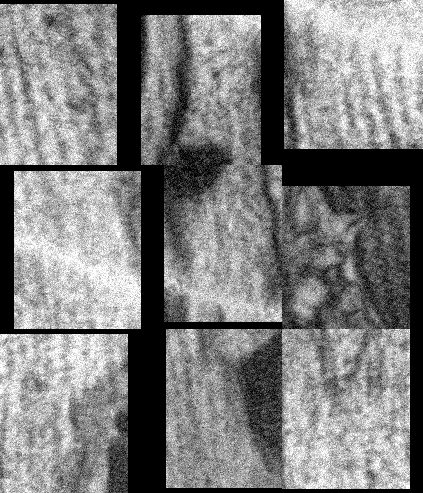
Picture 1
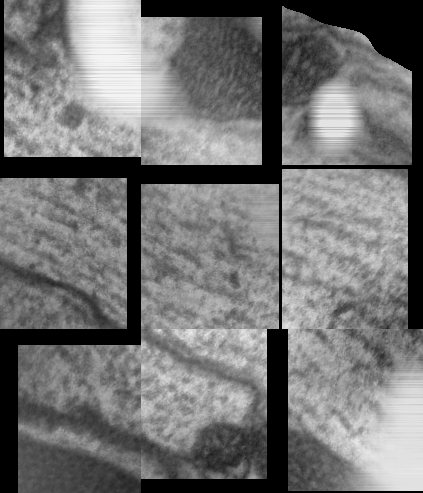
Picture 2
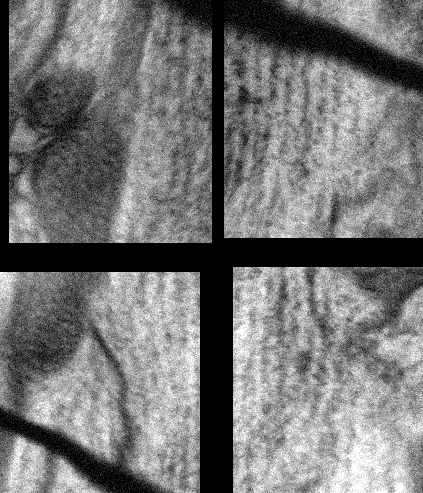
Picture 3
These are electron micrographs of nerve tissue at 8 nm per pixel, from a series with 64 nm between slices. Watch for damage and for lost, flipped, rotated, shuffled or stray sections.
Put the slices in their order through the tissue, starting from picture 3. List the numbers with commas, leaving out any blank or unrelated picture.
3, 1, 2

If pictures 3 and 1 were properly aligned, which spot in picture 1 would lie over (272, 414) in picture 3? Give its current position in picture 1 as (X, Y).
(57, 26)

